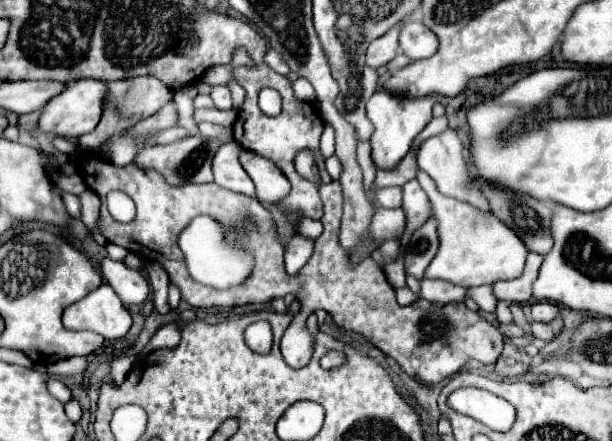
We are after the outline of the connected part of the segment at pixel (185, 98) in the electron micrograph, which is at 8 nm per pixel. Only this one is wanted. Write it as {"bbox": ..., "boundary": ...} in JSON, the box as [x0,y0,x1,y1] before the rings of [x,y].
{"bbox":[175,85,197,133],"boundary":[[[187,85],[175,91],[175,105],[179,109],[179,125],[189,129],[191,133],[197,133],[197,127],[193,123],[193,99],[197,95],[197,85]]]}

